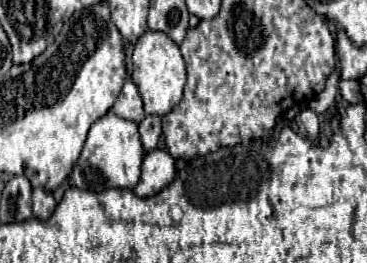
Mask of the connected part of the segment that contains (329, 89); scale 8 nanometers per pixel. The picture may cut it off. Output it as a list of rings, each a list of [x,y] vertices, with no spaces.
[[[334,72],[327,78],[325,88],[317,98],[314,98],[309,103],[309,108],[314,110],[317,114],[324,113],[332,105],[335,104],[335,97],[338,92],[339,74]]]

